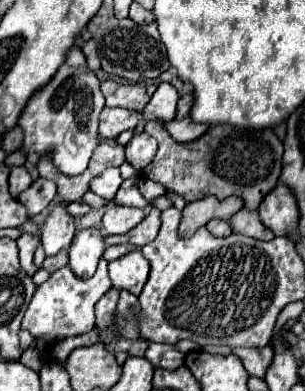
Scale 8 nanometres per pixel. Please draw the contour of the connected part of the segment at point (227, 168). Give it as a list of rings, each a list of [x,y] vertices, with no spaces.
[[[148,122],[144,130],[158,140],[158,152],[144,168],[144,178],[178,192],[186,202],[194,202],[206,196],[216,196],[220,200],[238,196],[244,200],[246,210],[256,210],[260,200],[278,184],[284,148],[272,130],[210,126],[208,132],[198,140],[186,144],[172,140],[162,124]]]

